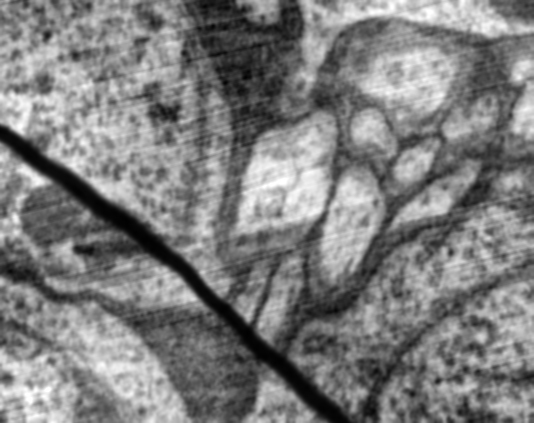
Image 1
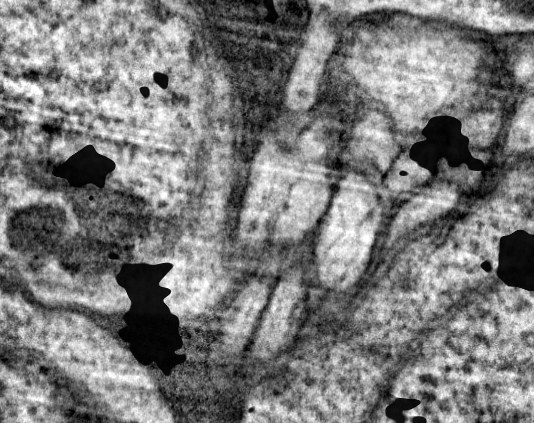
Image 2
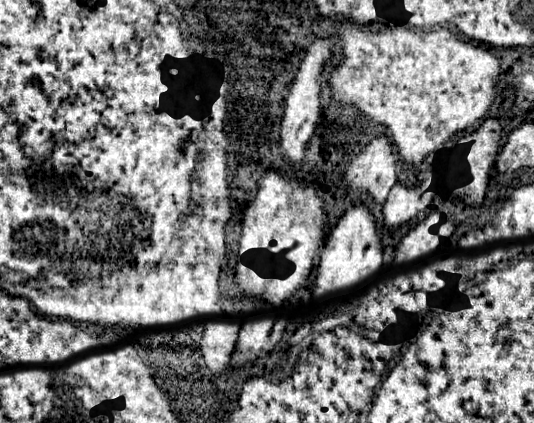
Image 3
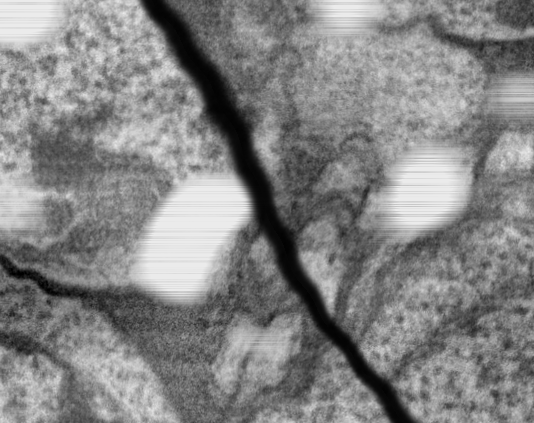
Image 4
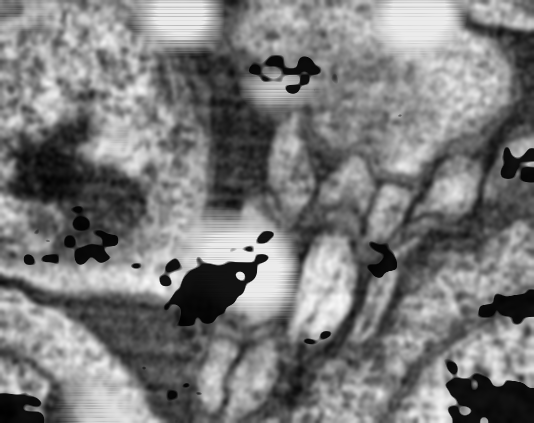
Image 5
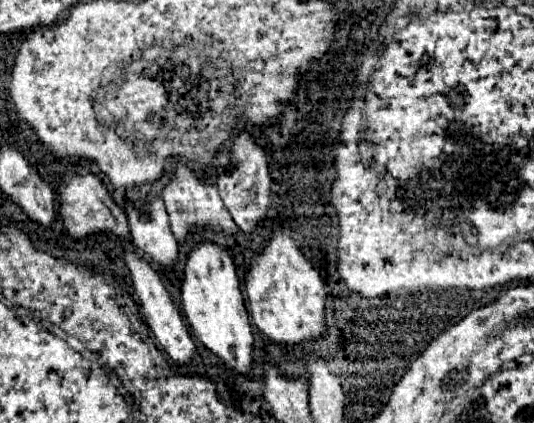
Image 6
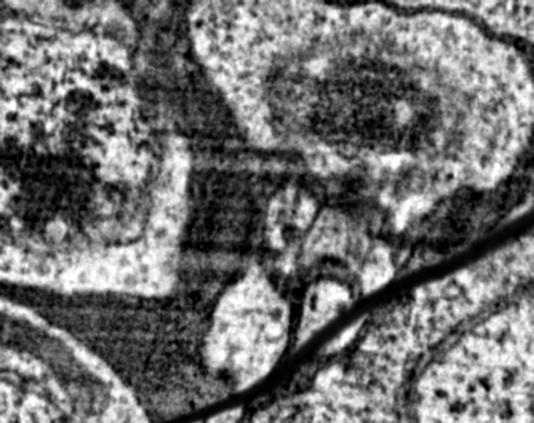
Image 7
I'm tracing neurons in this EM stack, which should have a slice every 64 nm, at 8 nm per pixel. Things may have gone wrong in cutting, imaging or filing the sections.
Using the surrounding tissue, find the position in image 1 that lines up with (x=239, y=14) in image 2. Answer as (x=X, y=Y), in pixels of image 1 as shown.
(x=231, y=24)

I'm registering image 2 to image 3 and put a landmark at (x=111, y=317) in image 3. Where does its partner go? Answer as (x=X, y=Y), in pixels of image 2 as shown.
(x=106, y=301)

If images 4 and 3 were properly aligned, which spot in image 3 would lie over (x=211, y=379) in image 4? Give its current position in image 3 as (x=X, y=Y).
(x=196, y=368)

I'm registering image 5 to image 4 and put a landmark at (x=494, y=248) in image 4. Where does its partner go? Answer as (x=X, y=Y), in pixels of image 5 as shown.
(x=505, y=241)

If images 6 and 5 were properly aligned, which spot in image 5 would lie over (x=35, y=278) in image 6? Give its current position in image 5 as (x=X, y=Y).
(x=498, y=278)

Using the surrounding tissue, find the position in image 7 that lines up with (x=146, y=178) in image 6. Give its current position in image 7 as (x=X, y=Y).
(x=394, y=192)

